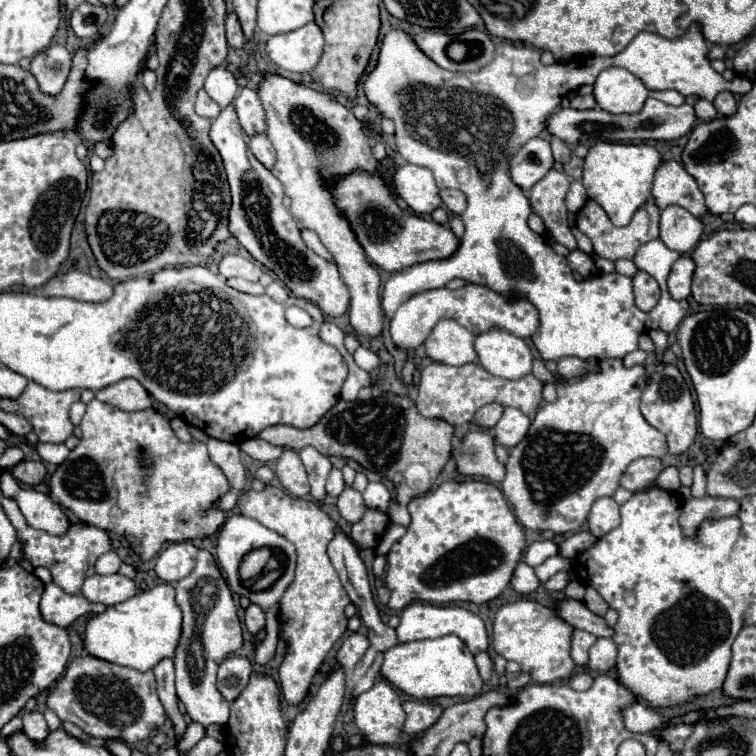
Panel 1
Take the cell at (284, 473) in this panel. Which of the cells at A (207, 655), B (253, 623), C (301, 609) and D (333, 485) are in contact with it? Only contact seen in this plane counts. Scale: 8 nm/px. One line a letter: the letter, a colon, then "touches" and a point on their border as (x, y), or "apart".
A: apart
B: apart
C: touches (295, 495)
D: apart

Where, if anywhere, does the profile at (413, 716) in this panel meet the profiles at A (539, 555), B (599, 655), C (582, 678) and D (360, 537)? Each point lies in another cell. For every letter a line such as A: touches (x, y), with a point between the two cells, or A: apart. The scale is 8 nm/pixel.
A: apart
B: apart
C: apart
D: apart

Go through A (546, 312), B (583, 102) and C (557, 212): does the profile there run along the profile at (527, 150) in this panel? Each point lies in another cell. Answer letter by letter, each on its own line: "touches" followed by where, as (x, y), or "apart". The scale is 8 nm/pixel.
A: touches (512, 157)
B: apart
C: touches (539, 179)

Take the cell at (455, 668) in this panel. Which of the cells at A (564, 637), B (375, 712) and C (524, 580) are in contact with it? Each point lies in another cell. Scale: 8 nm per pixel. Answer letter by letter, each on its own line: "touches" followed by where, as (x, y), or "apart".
A: apart
B: touches (389, 682)
C: apart

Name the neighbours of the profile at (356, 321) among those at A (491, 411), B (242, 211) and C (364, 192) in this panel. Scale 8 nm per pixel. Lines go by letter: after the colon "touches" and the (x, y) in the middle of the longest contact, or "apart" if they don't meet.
A: apart
B: touches (344, 283)
C: touches (346, 214)

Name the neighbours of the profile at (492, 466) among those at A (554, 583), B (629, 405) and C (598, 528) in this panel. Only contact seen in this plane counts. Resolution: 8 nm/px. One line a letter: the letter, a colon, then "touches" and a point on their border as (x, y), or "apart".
A: apart
B: touches (505, 474)
C: apart

